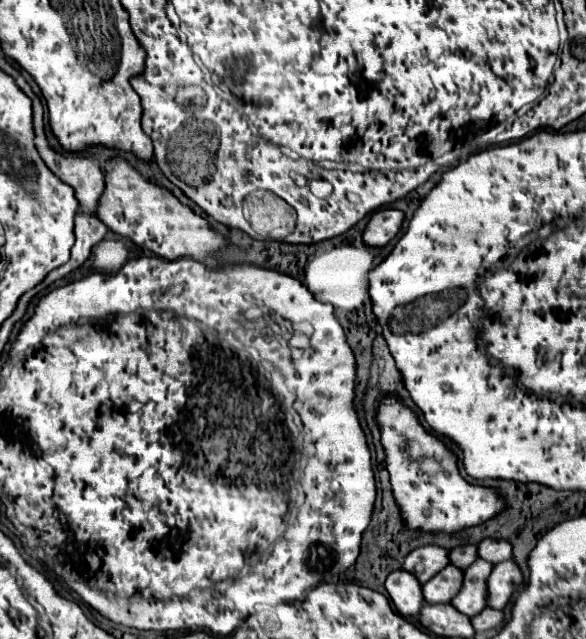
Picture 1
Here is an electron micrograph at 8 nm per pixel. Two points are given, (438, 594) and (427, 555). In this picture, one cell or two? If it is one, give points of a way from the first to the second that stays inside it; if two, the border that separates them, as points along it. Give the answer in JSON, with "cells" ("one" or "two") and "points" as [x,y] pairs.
{"cells":"two","points":[[422,585],[450,564]]}

